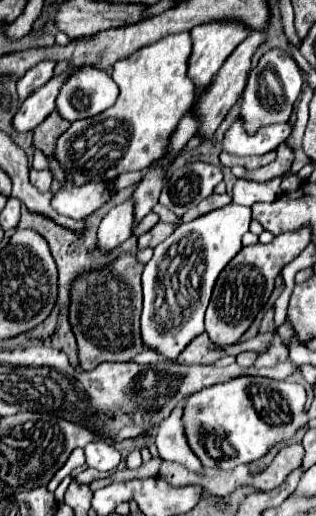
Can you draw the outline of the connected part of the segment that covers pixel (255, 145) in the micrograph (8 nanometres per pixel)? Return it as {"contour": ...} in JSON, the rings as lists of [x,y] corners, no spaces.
{"contour":[[[236,118],[234,124],[228,128],[224,134],[222,146],[226,152],[236,154],[236,156],[260,156],[266,152],[272,152],[282,144],[292,132],[290,122],[282,124],[270,124],[266,128],[260,128],[256,134],[248,134],[242,120]]]}

